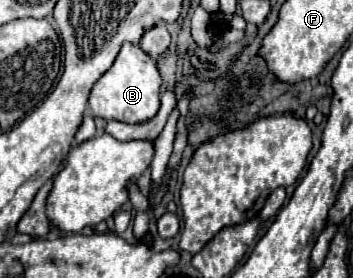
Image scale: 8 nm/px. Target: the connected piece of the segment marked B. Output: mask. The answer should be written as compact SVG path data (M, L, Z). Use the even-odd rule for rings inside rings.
M126 42L110 70L94 84L90 92L90 112L104 120L142 124L152 120L160 108L160 86L162 80L156 62L146 52L142 52L140 46Z

